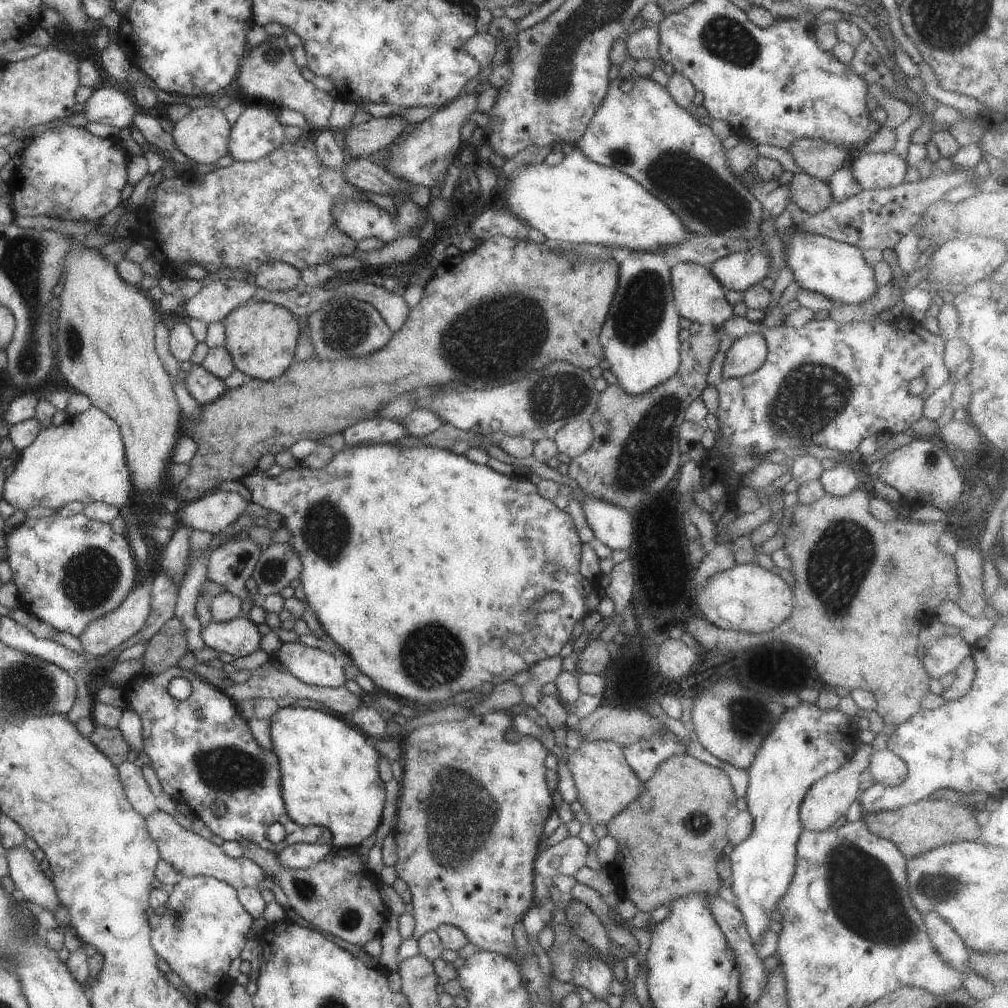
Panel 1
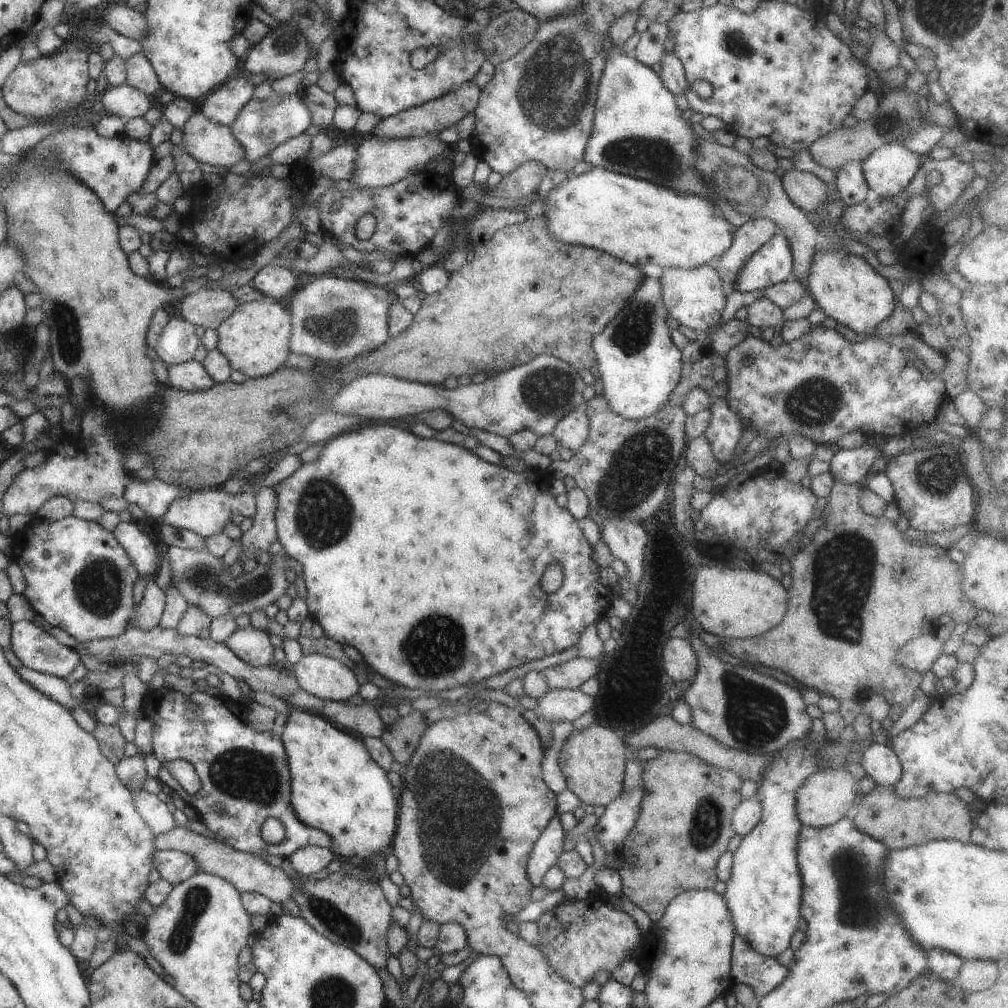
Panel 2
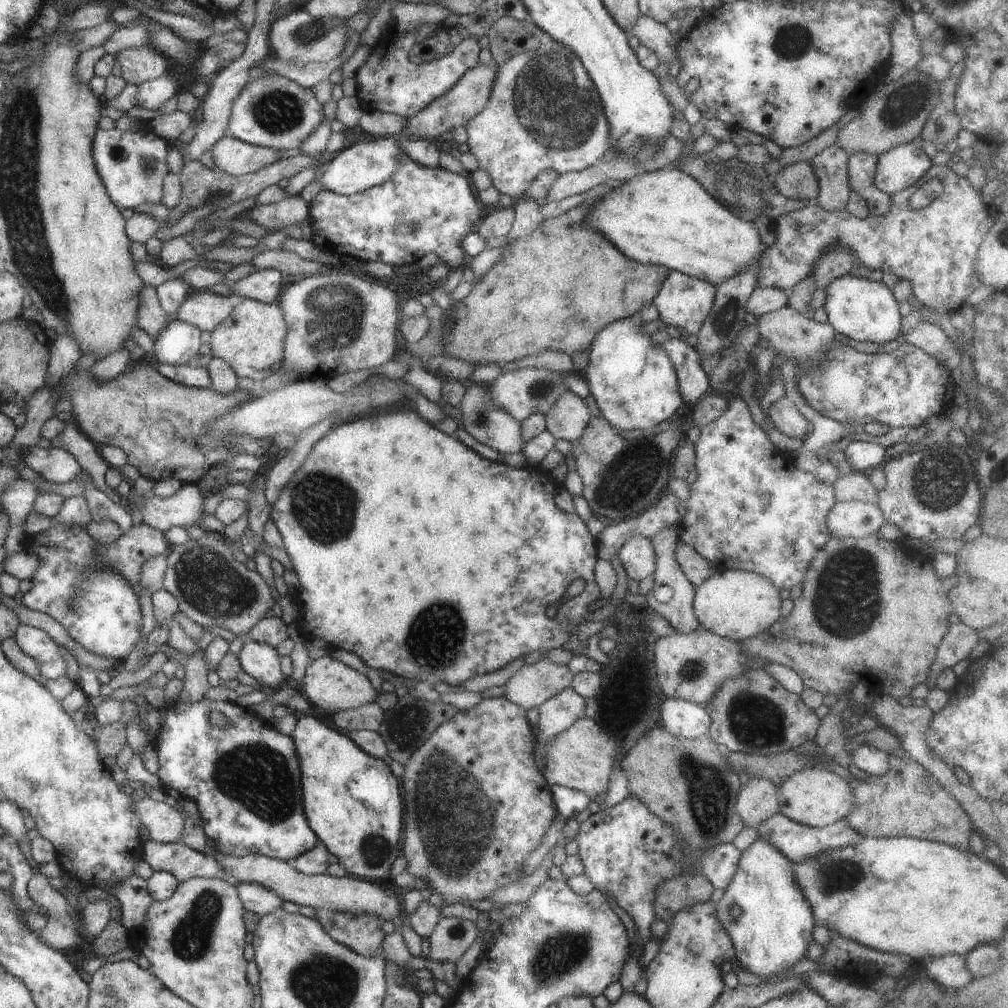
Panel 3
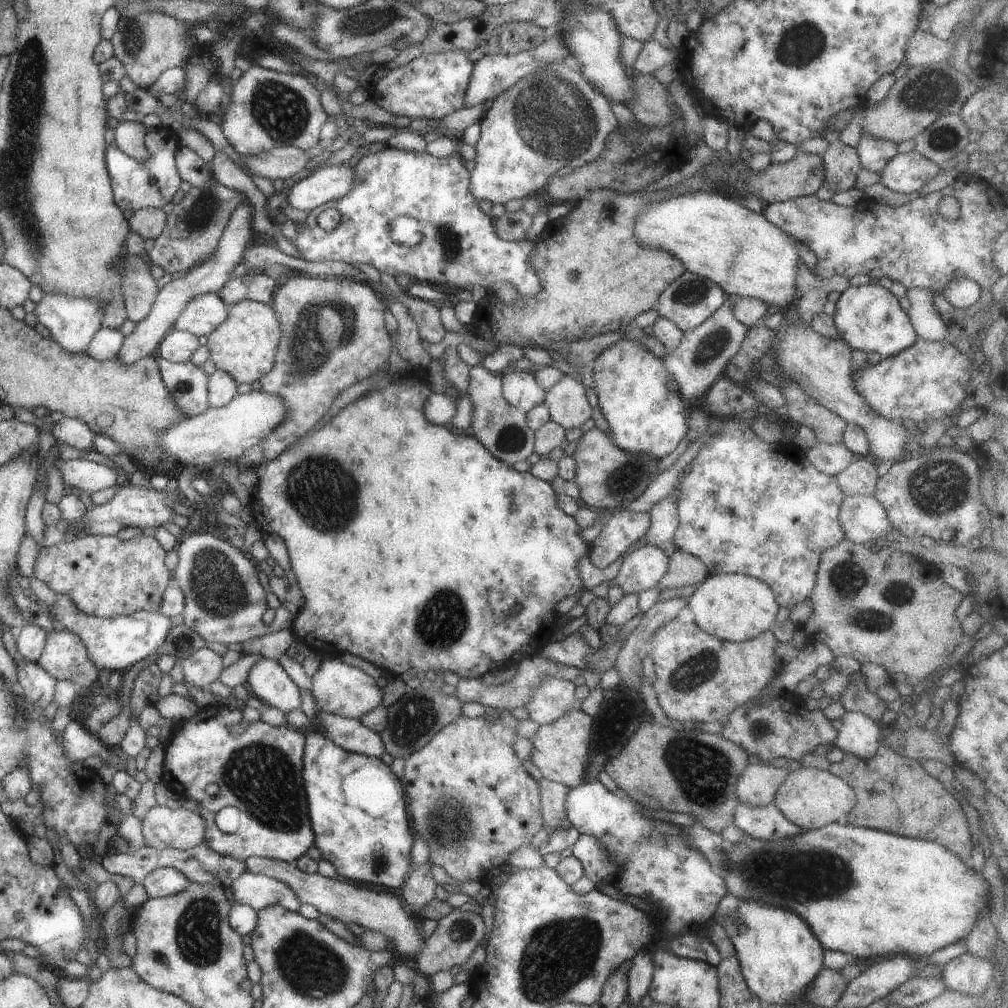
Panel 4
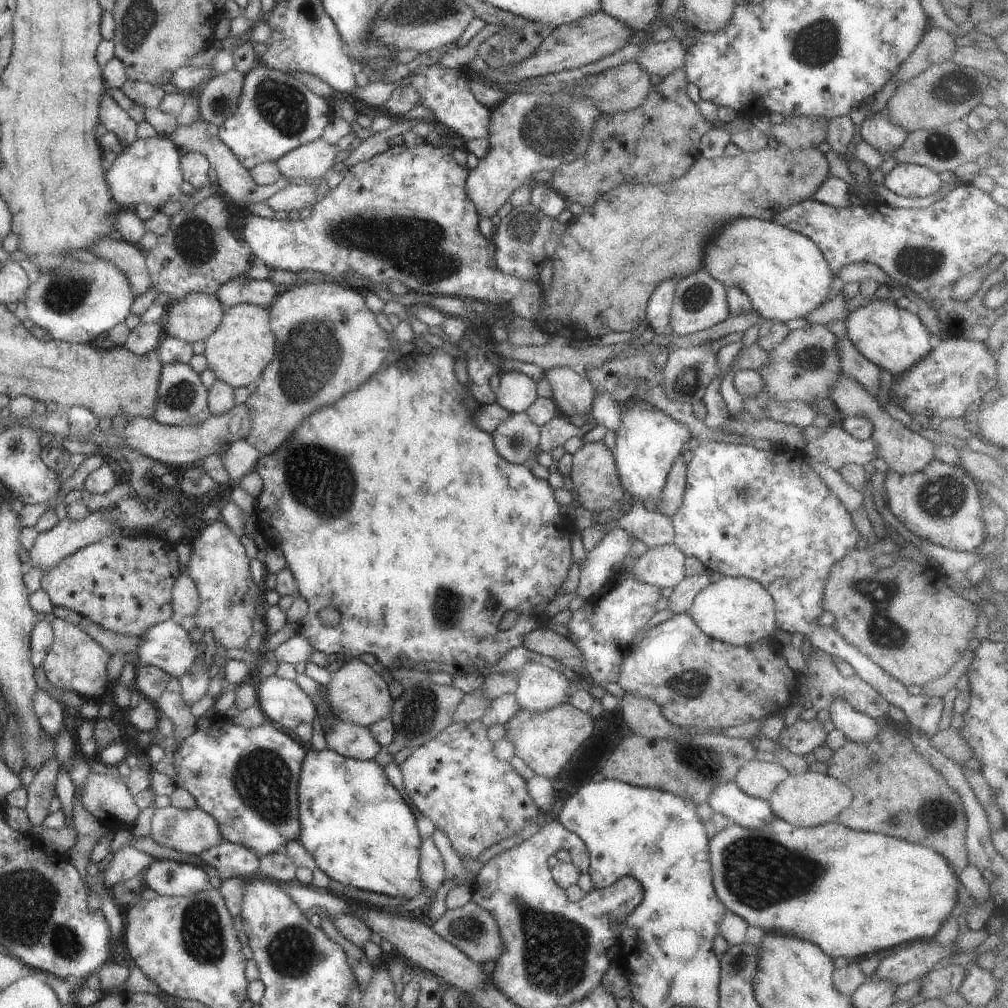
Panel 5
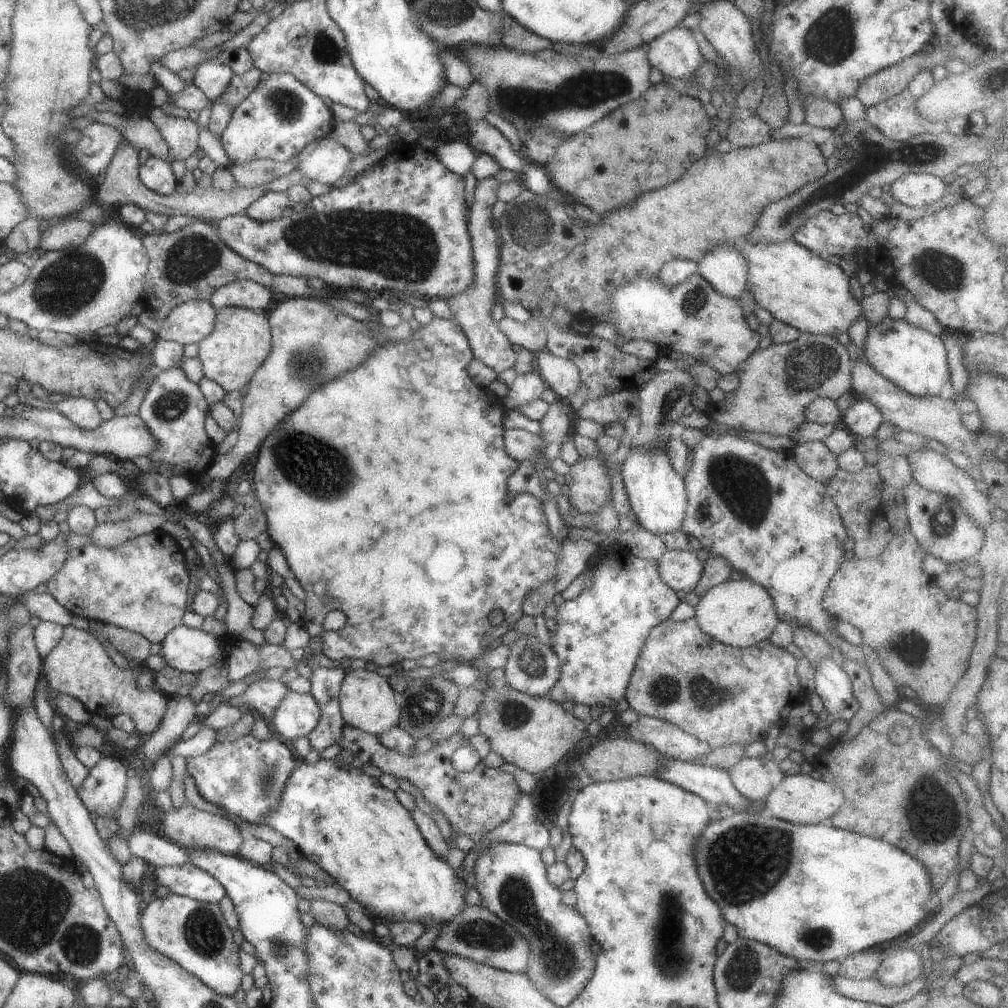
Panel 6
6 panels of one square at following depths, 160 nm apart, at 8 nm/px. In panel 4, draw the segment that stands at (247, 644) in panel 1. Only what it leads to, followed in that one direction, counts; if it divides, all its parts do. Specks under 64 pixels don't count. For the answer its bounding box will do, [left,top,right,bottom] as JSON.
[245,657,301,713]

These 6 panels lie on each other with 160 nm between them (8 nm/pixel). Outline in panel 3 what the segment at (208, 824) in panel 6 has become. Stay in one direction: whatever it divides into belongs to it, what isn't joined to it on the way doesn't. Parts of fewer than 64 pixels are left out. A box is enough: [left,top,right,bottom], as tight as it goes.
[134,796,184,843]

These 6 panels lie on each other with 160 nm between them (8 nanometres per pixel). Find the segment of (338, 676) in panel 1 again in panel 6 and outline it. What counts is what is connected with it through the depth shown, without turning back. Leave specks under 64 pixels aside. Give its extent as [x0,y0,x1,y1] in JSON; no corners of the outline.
[338,669,401,736]

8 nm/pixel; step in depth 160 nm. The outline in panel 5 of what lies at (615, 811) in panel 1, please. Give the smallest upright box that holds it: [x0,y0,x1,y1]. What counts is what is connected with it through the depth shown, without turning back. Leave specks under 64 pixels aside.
[502,702,593,780]

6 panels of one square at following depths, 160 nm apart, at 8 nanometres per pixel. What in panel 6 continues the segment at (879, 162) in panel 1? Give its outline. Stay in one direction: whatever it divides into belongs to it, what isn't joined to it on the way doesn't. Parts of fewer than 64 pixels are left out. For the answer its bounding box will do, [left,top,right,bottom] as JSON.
[889,173,947,209]

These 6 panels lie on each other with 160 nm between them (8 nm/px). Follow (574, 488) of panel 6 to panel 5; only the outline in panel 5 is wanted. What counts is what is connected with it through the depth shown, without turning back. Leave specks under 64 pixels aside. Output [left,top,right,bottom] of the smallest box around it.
[568,441,629,514]

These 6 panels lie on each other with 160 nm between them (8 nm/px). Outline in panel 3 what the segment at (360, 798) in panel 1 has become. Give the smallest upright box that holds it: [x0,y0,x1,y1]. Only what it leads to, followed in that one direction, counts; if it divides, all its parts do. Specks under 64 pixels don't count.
[292,716,403,883]

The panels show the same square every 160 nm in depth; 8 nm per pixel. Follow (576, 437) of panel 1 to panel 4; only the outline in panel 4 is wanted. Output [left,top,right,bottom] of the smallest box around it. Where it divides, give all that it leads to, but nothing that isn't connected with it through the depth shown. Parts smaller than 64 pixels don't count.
[543,375,591,430]

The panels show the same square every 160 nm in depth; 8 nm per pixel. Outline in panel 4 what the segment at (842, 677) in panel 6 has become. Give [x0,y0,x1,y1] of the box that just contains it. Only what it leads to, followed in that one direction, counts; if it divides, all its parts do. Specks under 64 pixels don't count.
[832,711,884,759]

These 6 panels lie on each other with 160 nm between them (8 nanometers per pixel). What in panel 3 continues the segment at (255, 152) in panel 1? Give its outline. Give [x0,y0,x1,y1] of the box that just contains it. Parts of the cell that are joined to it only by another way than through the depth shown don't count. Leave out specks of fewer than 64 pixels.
[224,75,324,151]

